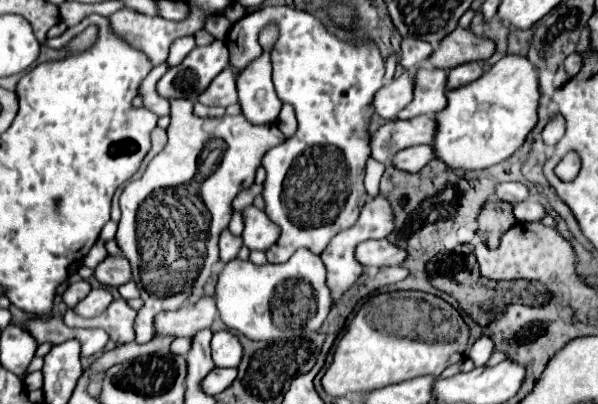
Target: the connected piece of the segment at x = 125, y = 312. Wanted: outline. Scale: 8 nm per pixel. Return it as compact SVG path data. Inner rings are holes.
M122 298L112 302L106 312L96 318L80 318L70 308L64 314L64 324L70 328L102 328L108 332L112 342L132 342L134 340L134 318L136 310L132 310Z

